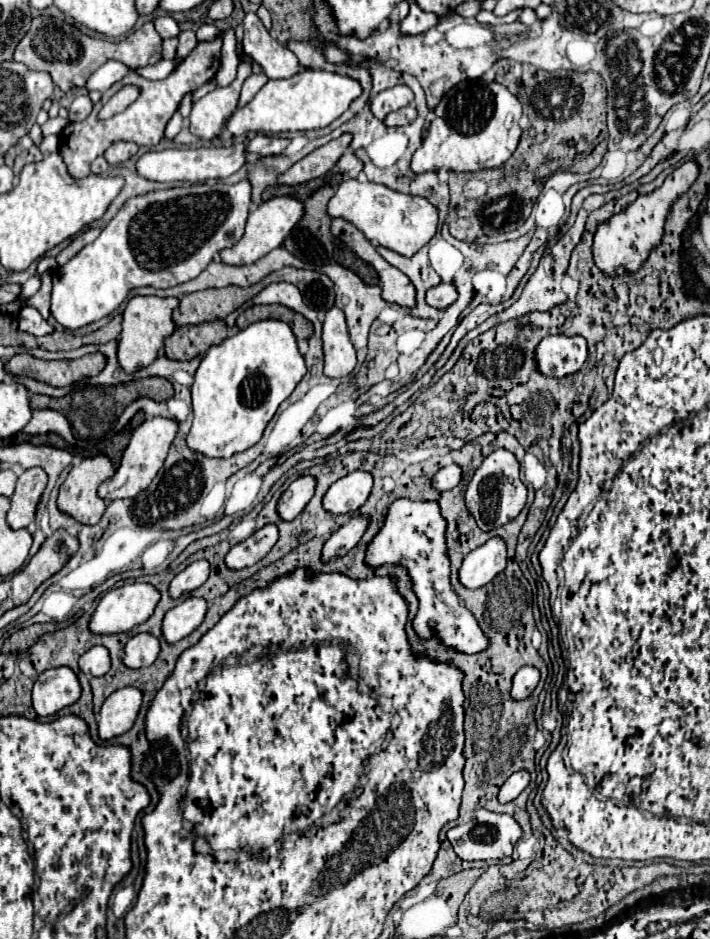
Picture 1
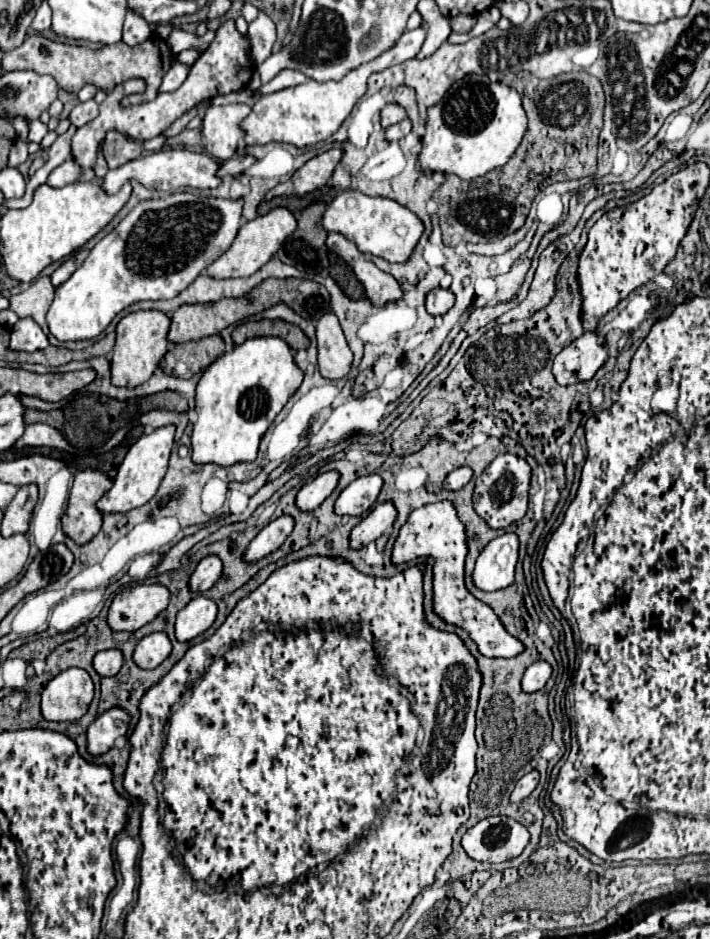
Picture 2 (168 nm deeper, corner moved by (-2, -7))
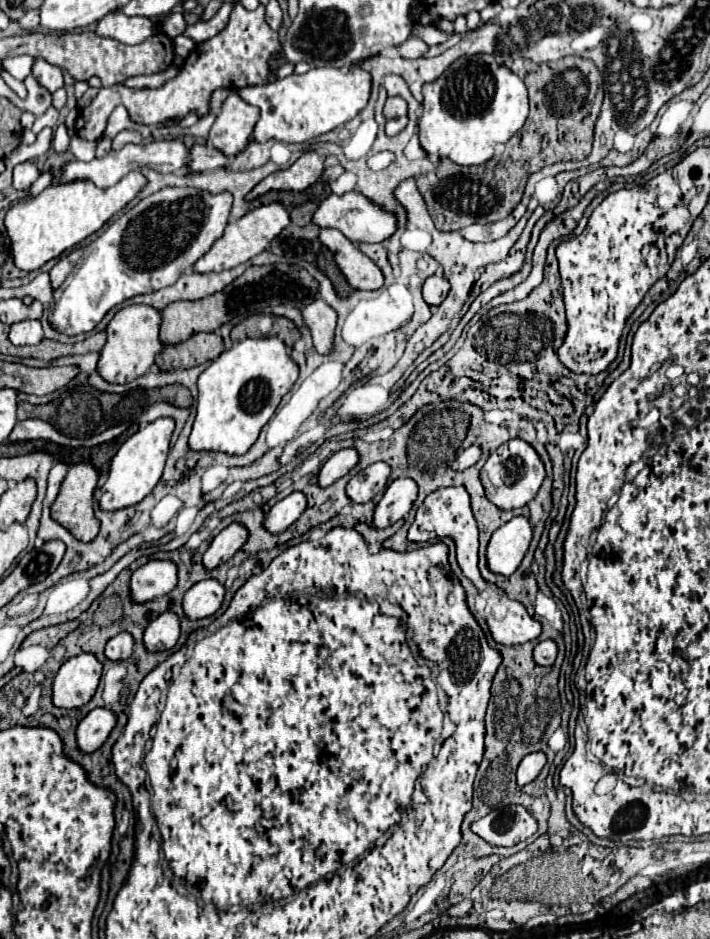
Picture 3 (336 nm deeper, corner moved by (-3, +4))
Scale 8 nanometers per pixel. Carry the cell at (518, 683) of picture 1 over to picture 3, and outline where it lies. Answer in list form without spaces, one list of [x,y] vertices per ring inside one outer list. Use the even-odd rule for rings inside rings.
[[[547,639],[547,641],[541,641],[541,643],[535,645],[533,659],[535,659],[537,665],[541,665],[541,667],[551,667],[553,661],[555,661],[555,657],[557,657],[557,645],[555,645],[555,641]]]

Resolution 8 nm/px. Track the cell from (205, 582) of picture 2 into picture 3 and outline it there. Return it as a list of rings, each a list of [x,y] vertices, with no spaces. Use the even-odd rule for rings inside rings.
[[[231,523],[227,529],[223,529],[219,535],[213,537],[209,549],[203,555],[203,567],[211,571],[221,563],[229,561],[241,549],[245,539],[247,539],[247,529],[243,525]]]

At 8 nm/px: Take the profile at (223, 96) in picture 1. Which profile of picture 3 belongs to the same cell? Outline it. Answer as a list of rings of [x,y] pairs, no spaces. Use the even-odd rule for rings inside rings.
[[[231,89],[229,97],[227,97],[227,99],[223,101],[223,105],[221,105],[221,113],[217,115],[217,119],[215,119],[215,123],[213,123],[211,131],[209,131],[209,143],[211,143],[213,147],[217,147],[219,151],[223,151],[227,157],[235,157],[241,149],[247,147],[249,137],[251,137],[253,127],[255,127],[257,121],[259,121],[259,109],[247,105],[247,103],[239,97],[239,93],[237,93],[235,89]]]

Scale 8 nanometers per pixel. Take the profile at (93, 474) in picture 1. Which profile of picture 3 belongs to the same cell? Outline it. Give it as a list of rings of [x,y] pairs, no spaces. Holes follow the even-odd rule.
[[[73,465],[51,507],[51,517],[85,543],[93,541],[99,533],[99,519],[93,513],[93,491],[97,481],[99,473],[93,465]]]

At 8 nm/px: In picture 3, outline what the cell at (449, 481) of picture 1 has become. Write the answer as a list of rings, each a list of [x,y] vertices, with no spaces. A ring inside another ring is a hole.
[[[471,445],[471,447],[467,447],[455,461],[453,461],[453,469],[455,471],[465,471],[467,467],[471,467],[471,465],[475,465],[477,461],[479,461],[479,457],[481,457],[481,449],[477,447],[477,445]]]

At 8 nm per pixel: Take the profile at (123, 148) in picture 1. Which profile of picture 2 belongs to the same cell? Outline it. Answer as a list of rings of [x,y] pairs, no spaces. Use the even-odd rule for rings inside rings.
[[[108,132],[106,142],[104,142],[104,158],[108,162],[108,168],[118,168],[134,158],[142,156],[142,144],[138,142],[128,142],[120,132]]]

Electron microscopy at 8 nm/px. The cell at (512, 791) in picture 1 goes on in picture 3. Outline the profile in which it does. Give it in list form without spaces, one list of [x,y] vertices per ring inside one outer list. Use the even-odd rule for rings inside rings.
[[[541,751],[527,755],[527,757],[521,761],[519,769],[517,769],[517,783],[519,783],[519,787],[535,781],[537,775],[541,773],[541,769],[545,767],[545,763],[547,763],[547,759],[545,759],[545,755],[543,755]]]

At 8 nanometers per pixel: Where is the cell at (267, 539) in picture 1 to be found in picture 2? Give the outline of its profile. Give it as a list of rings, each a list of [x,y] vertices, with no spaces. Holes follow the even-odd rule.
[[[284,514],[284,516],[276,518],[276,520],[272,520],[272,522],[266,524],[266,526],[258,532],[258,536],[250,542],[250,546],[248,546],[246,554],[244,554],[244,558],[246,558],[248,562],[256,562],[256,560],[260,560],[260,558],[272,554],[274,550],[278,550],[278,548],[284,544],[284,540],[290,536],[292,530],[294,530],[294,518],[292,518],[292,516]]]

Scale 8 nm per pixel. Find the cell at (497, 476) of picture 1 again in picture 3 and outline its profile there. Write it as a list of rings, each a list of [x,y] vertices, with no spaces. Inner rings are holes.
[[[509,439],[499,449],[495,449],[481,469],[481,483],[485,487],[487,499],[503,511],[513,511],[527,505],[537,495],[543,477],[545,469],[537,451],[521,439]]]

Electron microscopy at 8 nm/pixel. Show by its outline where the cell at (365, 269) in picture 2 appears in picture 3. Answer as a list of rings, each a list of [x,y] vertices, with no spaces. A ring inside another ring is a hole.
[[[321,229],[319,239],[325,247],[333,251],[335,261],[351,287],[365,291],[375,291],[383,287],[385,279],[379,267],[371,259],[367,259],[367,255],[363,255],[361,249],[353,241],[349,241],[339,229]]]

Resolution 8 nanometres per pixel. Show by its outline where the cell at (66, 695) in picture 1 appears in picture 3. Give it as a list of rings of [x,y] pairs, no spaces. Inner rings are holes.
[[[91,653],[67,659],[53,681],[53,705],[61,709],[79,709],[95,695],[103,665]]]

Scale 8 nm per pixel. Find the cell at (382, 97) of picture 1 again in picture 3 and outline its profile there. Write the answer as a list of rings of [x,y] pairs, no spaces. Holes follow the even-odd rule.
[[[387,97],[387,103],[385,103],[385,109],[383,109],[383,115],[385,115],[387,119],[407,115],[407,103],[405,103],[401,97]]]

